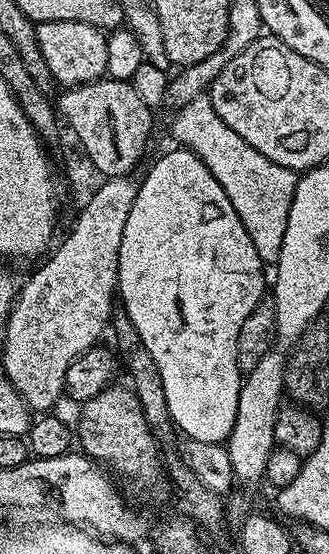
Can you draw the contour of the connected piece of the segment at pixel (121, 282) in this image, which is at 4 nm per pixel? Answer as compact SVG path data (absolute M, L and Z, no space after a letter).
M173 149L167 155L162 155L150 167L146 176L141 176L136 193L136 201L132 201L132 213L128 213L128 221L124 221L124 241L120 241L120 261L118 262L117 294L126 304L126 316L136 325L136 333L140 333L140 341L144 341L144 349L152 353L152 361L156 361L156 369L160 369L160 381L164 381L164 397L168 401L168 413L172 417L175 428L185 438L209 443L225 444L232 433L232 425L236 421L236 405L240 401L240 389L244 378L238 370L236 353L240 325L248 321L248 313L258 308L268 291L268 275L265 275L264 264L260 253L256 253L256 245L252 245L252 237L248 237L248 229L244 229L244 221L236 217L236 209L232 209L232 201L220 189L220 181L208 173L208 165L196 157L196 153L185 149Z

